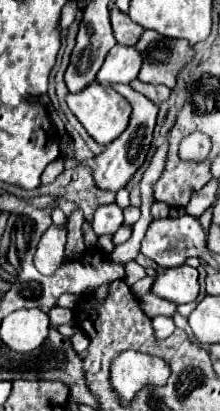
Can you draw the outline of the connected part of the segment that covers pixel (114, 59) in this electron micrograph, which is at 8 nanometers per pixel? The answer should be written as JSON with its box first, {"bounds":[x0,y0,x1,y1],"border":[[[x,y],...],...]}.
{"bounds":[97,44,141,84],"border":[[[115,44],[109,50],[101,70],[97,72],[97,82],[101,82],[101,84],[115,84],[115,82],[129,84],[131,80],[137,78],[139,68],[141,68],[139,52],[133,46]]]}

